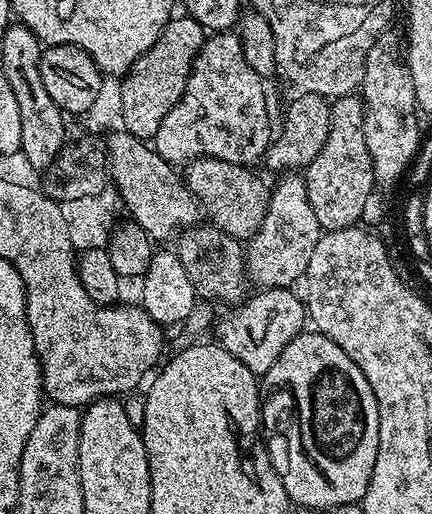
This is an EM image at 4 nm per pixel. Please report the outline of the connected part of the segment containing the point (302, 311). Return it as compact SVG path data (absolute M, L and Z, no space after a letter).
M289 287L283 289L262 288L254 297L253 294L246 296L244 301L226 308L225 314L222 317L220 314L215 321L216 344L221 345L231 355L235 355L235 359L239 359L239 363L243 363L243 367L247 367L247 371L258 375L271 371L275 359L279 359L279 355L283 355L283 347L287 347L287 343L291 343L291 339L299 336L307 325L307 310L304 300L298 294L296 297L292 293L293 291Z

